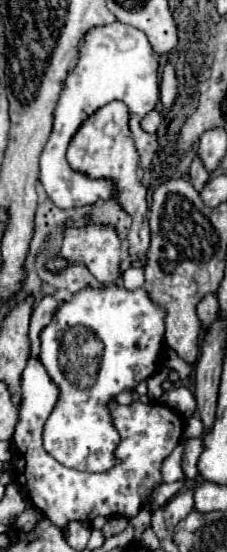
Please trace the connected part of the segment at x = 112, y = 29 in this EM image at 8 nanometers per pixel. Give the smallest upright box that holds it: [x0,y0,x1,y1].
[39,21,159,209]

